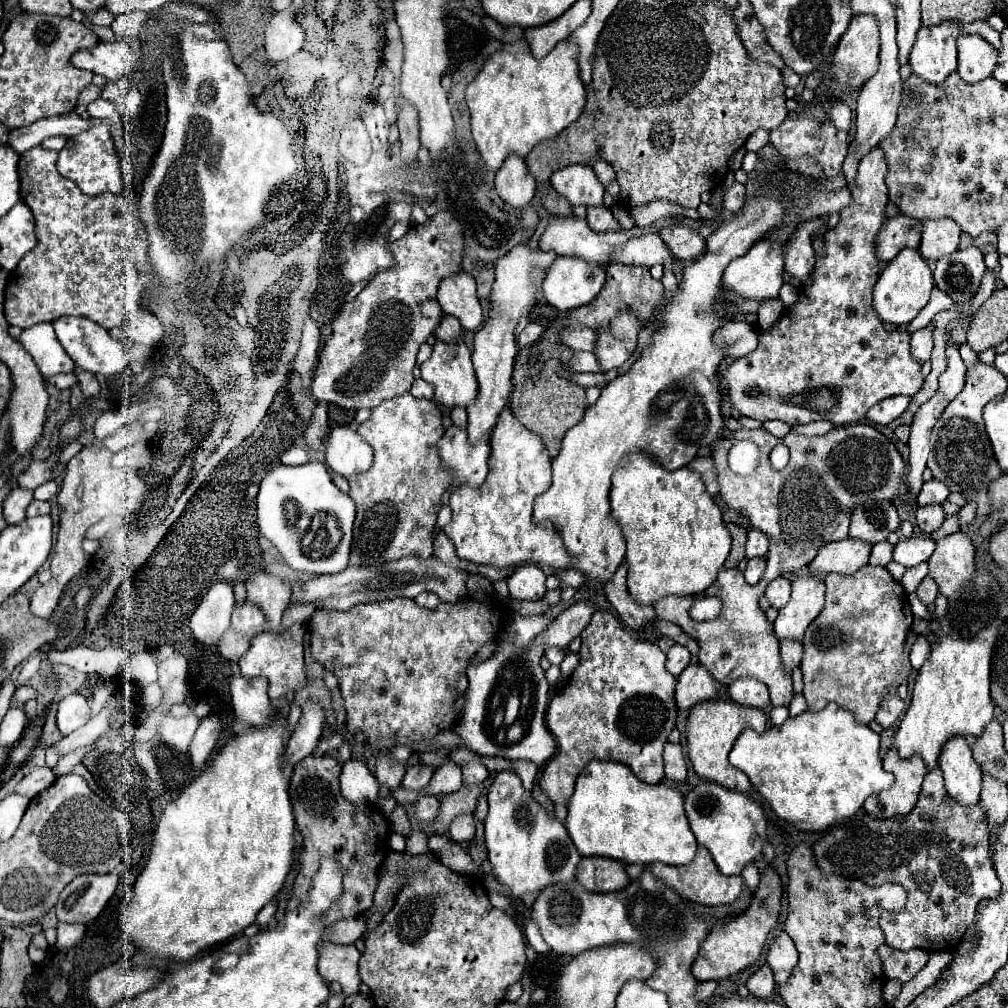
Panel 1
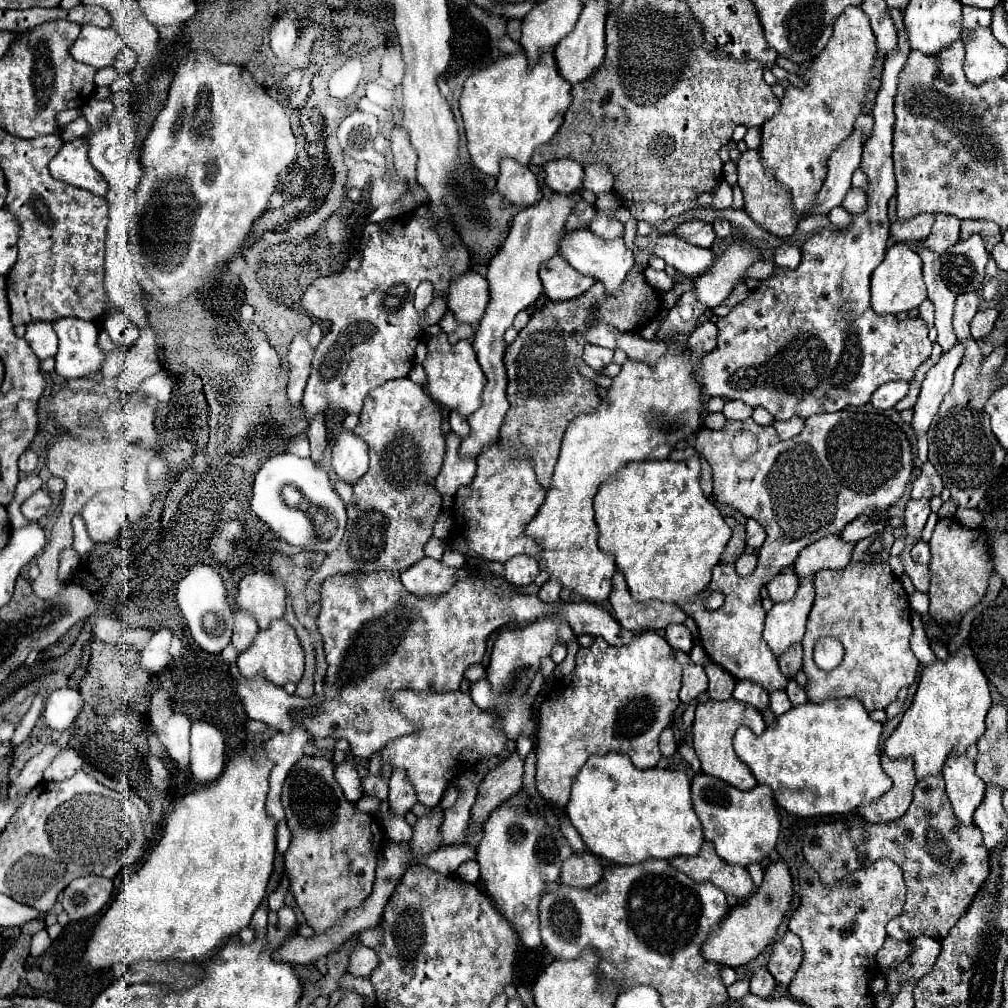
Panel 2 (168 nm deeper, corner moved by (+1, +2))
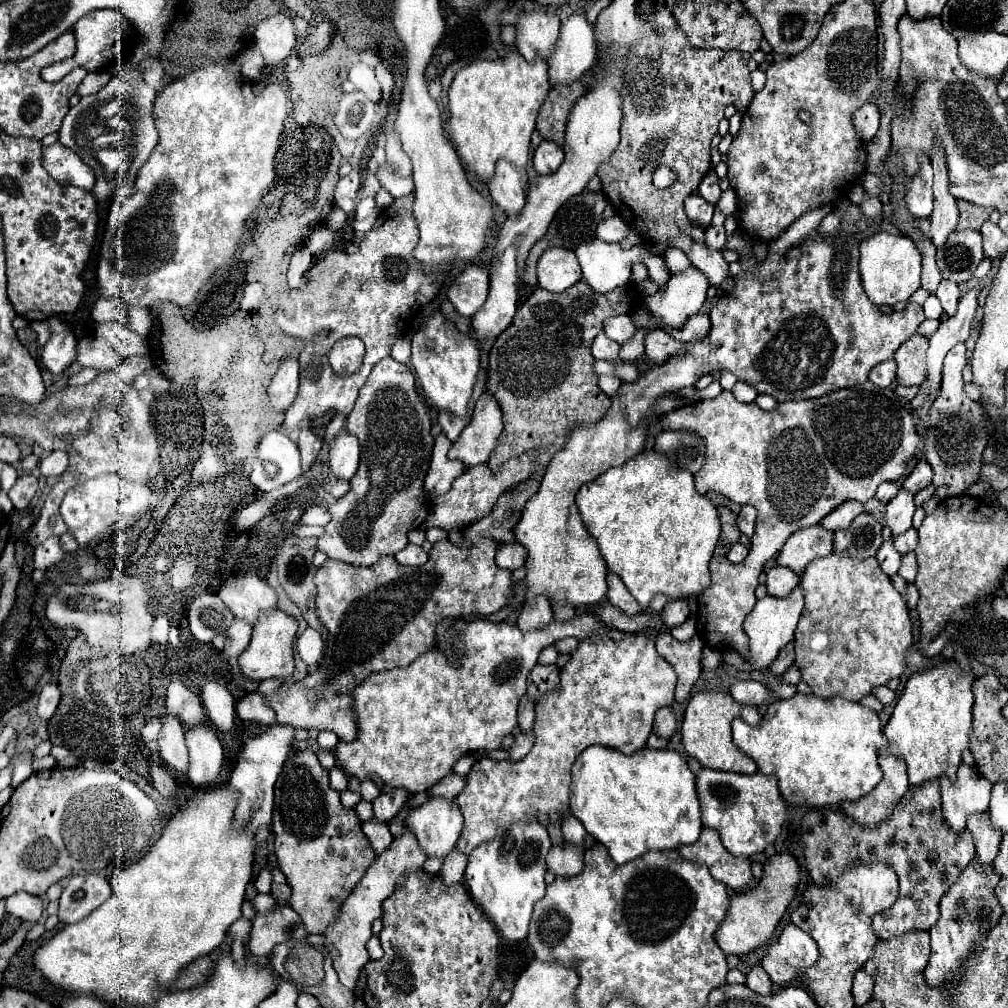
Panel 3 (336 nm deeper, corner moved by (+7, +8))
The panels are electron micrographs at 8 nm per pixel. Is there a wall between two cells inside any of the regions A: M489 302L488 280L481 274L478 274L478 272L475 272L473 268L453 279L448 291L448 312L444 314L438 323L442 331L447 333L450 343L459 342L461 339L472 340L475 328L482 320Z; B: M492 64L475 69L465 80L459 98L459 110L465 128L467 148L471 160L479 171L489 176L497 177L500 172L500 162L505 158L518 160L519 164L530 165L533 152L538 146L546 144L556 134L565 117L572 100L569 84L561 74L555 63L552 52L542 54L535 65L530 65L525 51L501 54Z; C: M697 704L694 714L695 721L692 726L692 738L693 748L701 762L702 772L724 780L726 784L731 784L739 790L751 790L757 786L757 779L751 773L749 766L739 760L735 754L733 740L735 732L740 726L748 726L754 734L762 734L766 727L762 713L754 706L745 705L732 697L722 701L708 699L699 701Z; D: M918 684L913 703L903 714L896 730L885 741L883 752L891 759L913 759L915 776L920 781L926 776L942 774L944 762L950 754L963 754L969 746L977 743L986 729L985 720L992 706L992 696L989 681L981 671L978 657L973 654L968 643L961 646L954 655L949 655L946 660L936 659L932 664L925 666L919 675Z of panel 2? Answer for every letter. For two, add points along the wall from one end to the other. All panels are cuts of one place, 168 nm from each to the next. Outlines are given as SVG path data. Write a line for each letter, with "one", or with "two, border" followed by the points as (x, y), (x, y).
A: two, border (448, 310), (457, 320), (470, 324), (474, 328)
B: one
C: one
D: one

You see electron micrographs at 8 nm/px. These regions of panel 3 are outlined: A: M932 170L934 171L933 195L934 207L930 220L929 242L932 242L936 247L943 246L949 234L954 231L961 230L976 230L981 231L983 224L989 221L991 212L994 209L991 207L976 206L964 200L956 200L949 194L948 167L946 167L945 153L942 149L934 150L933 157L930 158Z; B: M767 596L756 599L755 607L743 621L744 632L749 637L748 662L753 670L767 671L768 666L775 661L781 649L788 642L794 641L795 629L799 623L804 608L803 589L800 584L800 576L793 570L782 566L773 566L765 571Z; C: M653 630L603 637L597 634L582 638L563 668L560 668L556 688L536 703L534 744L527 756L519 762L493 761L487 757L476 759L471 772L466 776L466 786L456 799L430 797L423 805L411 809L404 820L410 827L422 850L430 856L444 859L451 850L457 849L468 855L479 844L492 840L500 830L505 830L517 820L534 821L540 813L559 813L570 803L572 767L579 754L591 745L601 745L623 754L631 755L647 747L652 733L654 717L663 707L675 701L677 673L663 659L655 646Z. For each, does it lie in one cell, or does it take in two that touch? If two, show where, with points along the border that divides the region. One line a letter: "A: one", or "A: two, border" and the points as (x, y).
A: two, border (956, 200), (959, 213), (955, 227), (956, 230)
B: two, border (797, 584), (784, 596), (768, 594)
C: two, border (456, 799), (455, 801), (463, 817), (462, 829), (455, 843), (456, 848)

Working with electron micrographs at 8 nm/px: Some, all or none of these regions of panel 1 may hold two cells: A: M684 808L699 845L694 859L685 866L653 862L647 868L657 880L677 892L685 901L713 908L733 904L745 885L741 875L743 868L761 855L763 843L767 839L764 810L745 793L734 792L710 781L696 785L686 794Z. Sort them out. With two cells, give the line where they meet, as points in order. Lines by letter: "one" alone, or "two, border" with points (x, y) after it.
A: two, border (699, 845), (702, 845), (709, 852), (721, 873), (725, 875), (740, 875)

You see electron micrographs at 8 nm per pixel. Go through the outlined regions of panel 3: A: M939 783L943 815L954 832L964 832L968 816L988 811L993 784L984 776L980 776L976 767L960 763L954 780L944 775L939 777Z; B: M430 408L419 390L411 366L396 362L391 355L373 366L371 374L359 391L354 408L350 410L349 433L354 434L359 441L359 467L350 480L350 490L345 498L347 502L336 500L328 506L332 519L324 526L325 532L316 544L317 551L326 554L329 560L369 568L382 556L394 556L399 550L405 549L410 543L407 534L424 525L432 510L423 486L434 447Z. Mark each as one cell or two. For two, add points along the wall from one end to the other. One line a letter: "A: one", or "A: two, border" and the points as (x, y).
A: one
B: one

